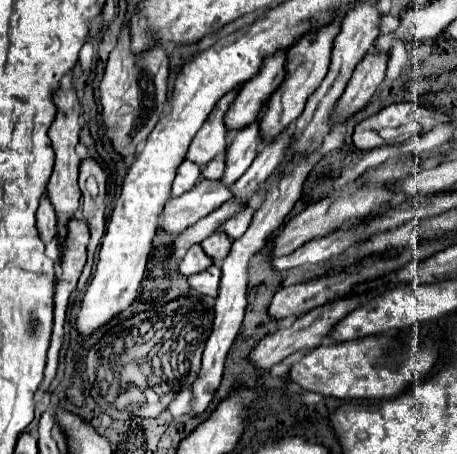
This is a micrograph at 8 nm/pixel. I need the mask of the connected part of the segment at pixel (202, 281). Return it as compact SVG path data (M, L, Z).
M214 264L214 266L210 266L206 272L190 276L188 282L190 282L190 286L192 286L198 294L204 294L204 296L218 296L220 278L222 278L222 272L220 272L220 268Z

